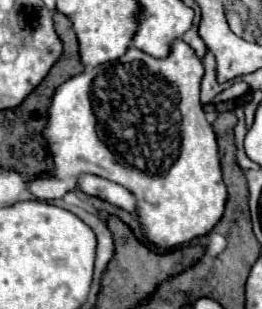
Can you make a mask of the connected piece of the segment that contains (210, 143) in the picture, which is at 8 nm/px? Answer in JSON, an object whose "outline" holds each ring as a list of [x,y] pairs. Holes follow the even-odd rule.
{"outline":[[[174,40],[170,46],[170,54],[162,60],[130,46],[126,54],[114,62],[100,64],[92,70],[86,70],[74,78],[68,78],[52,96],[48,110],[48,124],[44,130],[44,138],[48,142],[48,150],[54,158],[54,176],[52,178],[34,178],[28,184],[29,191],[38,200],[56,200],[66,194],[66,190],[74,190],[74,182],[78,174],[96,174],[100,178],[112,180],[126,190],[130,190],[136,198],[136,216],[140,222],[142,234],[158,248],[170,250],[172,246],[180,246],[194,238],[206,236],[222,218],[226,204],[226,186],[222,182],[222,170],[218,160],[216,134],[212,126],[206,122],[202,104],[200,104],[200,80],[204,76],[204,66],[196,58],[194,50],[182,42]],[[102,122],[108,126],[120,124],[120,128],[112,130],[106,138],[102,132]],[[134,126],[136,146],[124,138],[130,150],[128,154],[120,154],[116,146],[112,148],[112,138],[116,140],[118,130]]]}

